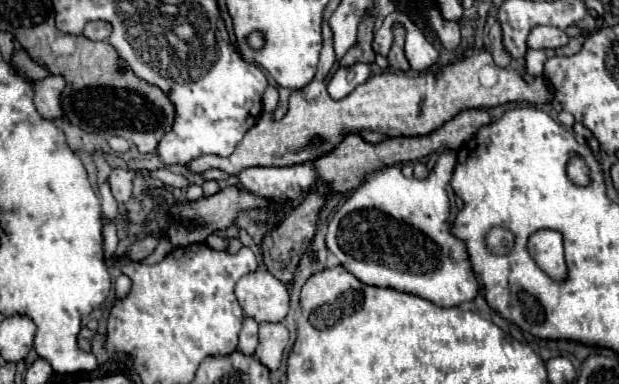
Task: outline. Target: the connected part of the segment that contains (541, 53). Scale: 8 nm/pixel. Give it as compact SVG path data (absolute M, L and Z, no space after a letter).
M528 50L526 52L526 70L528 70L528 74L540 76L544 62L552 56L556 56L554 50Z

